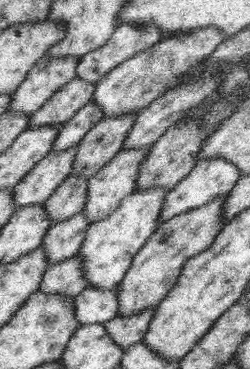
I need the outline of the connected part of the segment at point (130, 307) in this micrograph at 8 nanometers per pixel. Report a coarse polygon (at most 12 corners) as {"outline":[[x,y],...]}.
{"outline":[[226,196],[156,228],[116,286],[118,315],[157,306],[228,225]]}

